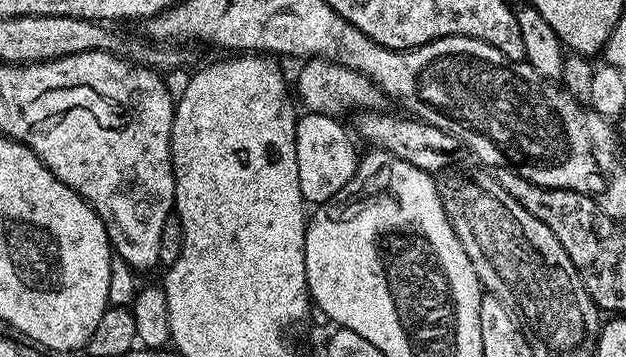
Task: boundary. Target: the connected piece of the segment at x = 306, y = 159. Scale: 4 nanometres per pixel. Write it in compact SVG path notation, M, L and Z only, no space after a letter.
M307 114L307 119L304 119L304 121L299 122L298 128L296 129L296 157L298 158L298 172L300 173L300 193L302 194L303 200L307 204L312 203L312 205L319 205L322 203L328 202L339 190L341 190L342 187L347 186L351 182L350 177L354 173L354 167L356 171L356 161L354 165L354 143L352 140L350 140L351 132L347 130L345 126L344 128L341 127L339 120L337 118L331 117L329 115L321 115L321 114Z

